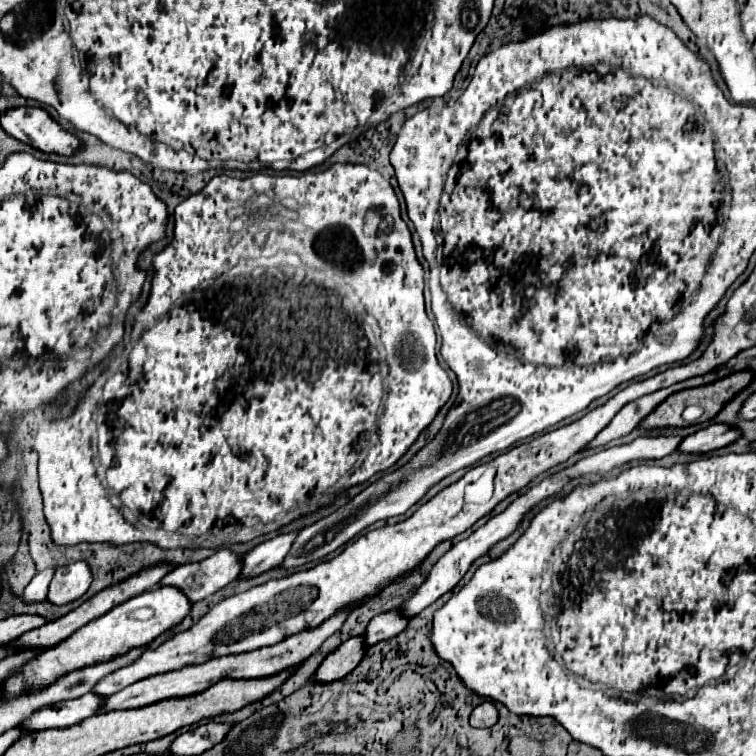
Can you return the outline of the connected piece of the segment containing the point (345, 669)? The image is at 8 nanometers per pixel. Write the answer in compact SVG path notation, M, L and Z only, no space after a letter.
M352 637L352 639L344 641L344 645L340 645L336 651L330 653L330 657L326 657L322 661L314 679L318 679L318 681L342 679L362 661L364 653L366 653L364 637Z

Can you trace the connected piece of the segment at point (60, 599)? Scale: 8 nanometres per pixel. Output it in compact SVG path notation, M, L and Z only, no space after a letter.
M78 561L66 567L56 569L56 575L50 583L48 599L56 605L70 603L78 597L82 597L92 583L92 571L86 561Z

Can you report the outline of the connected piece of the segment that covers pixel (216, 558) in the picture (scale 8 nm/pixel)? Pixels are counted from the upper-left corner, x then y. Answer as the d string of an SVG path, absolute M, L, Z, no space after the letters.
M218 549L204 561L178 565L160 581L160 585L174 585L184 591L192 603L196 603L238 579L242 573L242 559L244 555L240 553Z

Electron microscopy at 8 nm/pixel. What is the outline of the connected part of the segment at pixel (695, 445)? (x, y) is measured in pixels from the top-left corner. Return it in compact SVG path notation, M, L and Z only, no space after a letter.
M710 425L710 427L698 429L696 433L684 437L676 451L680 451L680 453L708 453L708 451L714 451L714 449L734 443L738 437L740 437L740 431L736 431L728 425Z

